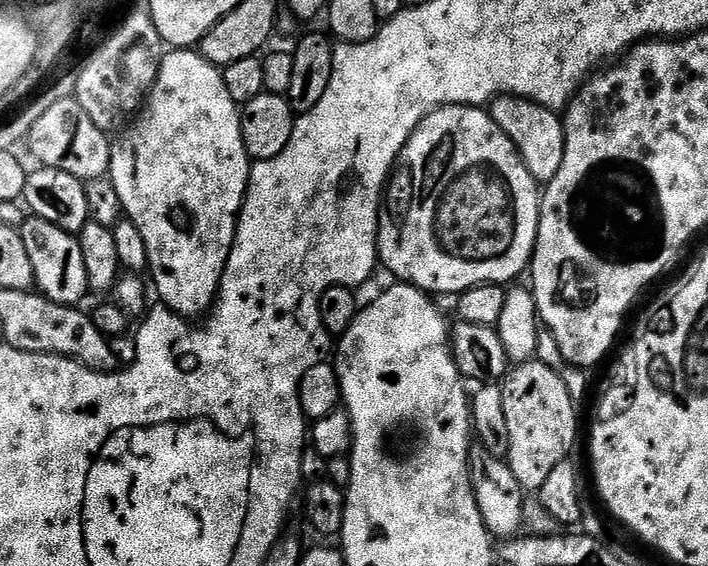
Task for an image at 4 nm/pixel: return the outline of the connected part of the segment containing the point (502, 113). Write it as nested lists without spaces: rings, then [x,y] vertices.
[[[498,96],[491,101],[490,111],[494,122],[506,130],[506,134],[514,142],[521,158],[526,162],[526,170],[541,186],[546,186],[558,174],[564,157],[564,122],[553,109],[543,108],[533,100],[525,100],[522,96]]]

